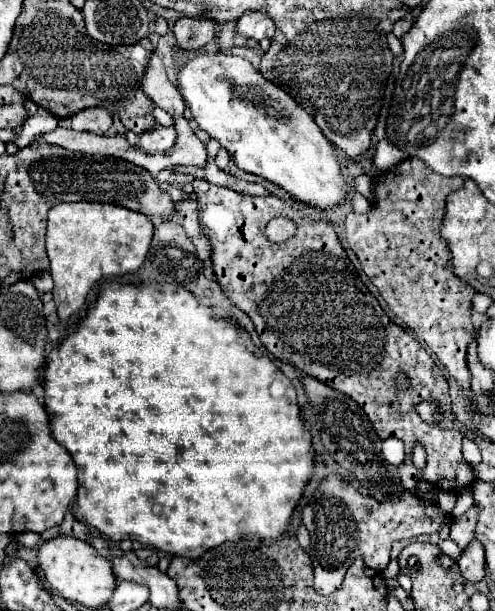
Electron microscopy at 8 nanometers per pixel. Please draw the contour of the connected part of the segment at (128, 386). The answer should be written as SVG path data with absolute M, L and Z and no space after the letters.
M103 283L95 305L77 331L71 331L61 343L49 353L43 369L43 397L45 411L49 415L51 437L63 445L77 465L79 489L77 489L77 509L75 519L95 527L109 541L139 541L165 551L173 557L197 559L205 551L219 547L227 541L253 539L253 541L275 541L283 531L287 531L291 513L297 507L305 483L313 471L311 453L311 433L307 423L301 419L297 407L297 395L293 383L277 369L277 365L255 349L249 333L227 319L219 319L211 307L201 305L193 293L181 289L181 285L167 283Z

